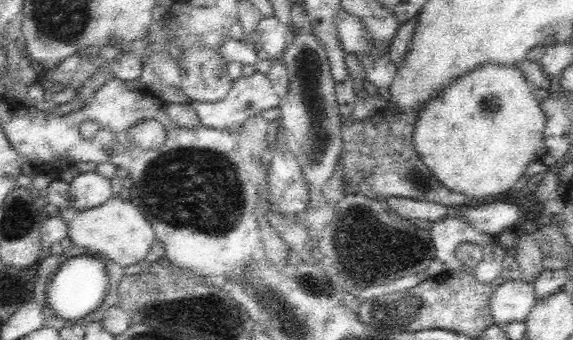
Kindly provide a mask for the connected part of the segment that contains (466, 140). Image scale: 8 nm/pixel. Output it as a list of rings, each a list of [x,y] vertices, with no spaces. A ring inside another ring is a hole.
[[[484,64],[460,76],[458,80],[452,82],[442,94],[432,98],[418,112],[411,141],[424,166],[450,192],[462,193],[468,198],[506,194],[525,174],[528,164],[536,160],[543,151],[546,117],[541,109],[541,102],[534,97],[535,87],[526,80],[520,65],[516,64],[512,66]]]

